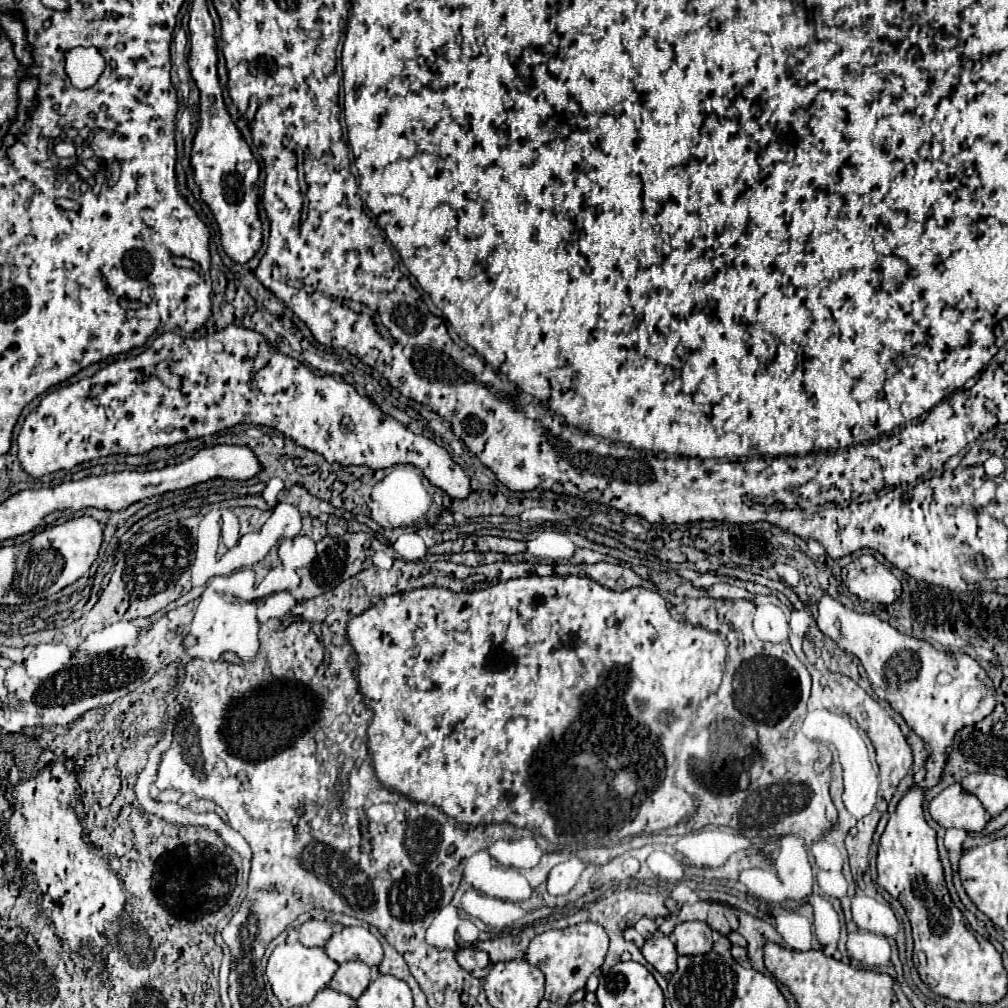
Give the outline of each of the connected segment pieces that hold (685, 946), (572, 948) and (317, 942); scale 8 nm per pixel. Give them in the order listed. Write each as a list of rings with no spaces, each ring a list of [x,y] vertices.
[[[680,922],[672,932],[672,940],[678,954],[694,956],[712,950],[712,932],[706,922]]]
[[[580,922],[562,930],[548,930],[538,934],[526,952],[526,960],[532,966],[538,966],[546,976],[546,1000],[558,1006],[566,1006],[570,996],[586,986],[590,974],[594,974],[608,952],[608,934],[596,922]]]
[[[310,918],[298,928],[298,936],[304,946],[320,946],[320,948],[330,940],[332,932],[334,928],[328,920],[314,920],[314,918]]]

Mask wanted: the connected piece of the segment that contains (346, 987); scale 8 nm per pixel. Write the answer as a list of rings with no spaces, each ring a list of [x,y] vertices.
[[[350,960],[340,964],[334,978],[330,980],[330,986],[352,998],[358,998],[368,986],[368,982],[370,982],[370,968],[360,960]]]

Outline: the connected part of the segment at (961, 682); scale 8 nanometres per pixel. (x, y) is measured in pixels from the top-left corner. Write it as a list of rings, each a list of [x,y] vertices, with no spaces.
[[[828,594],[818,602],[816,622],[822,634],[830,636],[842,650],[862,662],[876,696],[888,700],[906,724],[930,746],[932,754],[926,762],[926,780],[920,786],[934,786],[940,780],[954,734],[962,726],[984,720],[996,706],[994,686],[986,670],[968,654],[940,652],[926,640],[900,634],[874,614],[858,614],[844,608]]]

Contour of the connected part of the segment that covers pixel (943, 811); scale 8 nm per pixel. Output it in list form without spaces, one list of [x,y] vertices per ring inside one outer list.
[[[950,784],[932,798],[928,812],[940,826],[962,828],[966,832],[980,832],[990,818],[980,800],[958,784]]]

